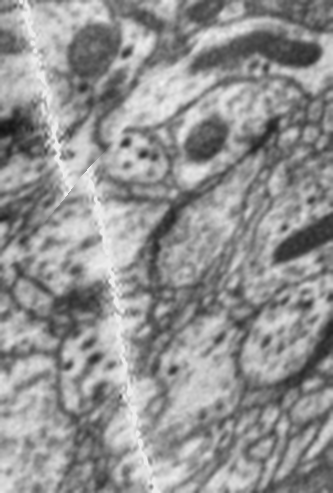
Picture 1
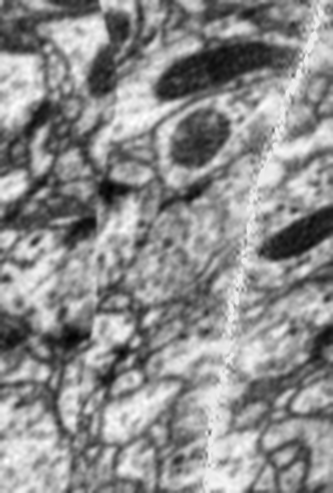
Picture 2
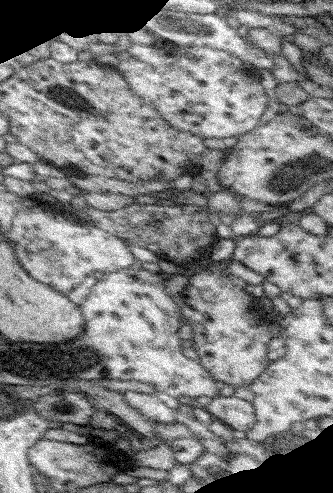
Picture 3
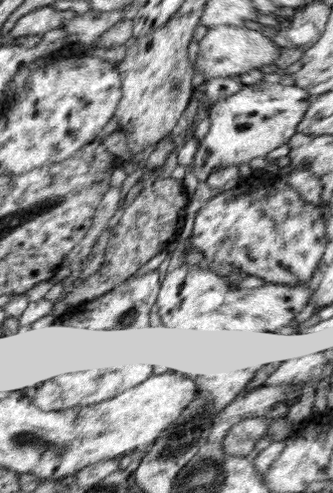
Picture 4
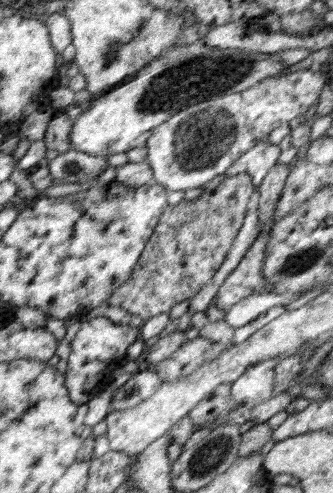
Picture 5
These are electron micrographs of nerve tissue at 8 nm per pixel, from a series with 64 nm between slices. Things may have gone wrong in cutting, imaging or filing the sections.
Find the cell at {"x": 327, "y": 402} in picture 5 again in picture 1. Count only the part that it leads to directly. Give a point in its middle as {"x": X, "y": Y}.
{"x": 307, "y": 409}

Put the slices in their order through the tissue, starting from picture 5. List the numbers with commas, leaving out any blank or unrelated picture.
5, 2, 1, 4, 3

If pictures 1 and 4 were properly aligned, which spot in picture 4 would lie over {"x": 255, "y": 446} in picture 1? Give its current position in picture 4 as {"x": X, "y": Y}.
{"x": 109, "y": 5}

